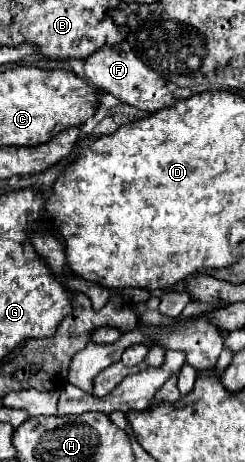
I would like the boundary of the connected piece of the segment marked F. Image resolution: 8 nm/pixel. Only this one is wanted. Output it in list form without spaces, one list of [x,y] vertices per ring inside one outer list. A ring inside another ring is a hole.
[[[127,42],[117,44],[117,48],[101,48],[93,56],[85,58],[85,80],[93,88],[103,88],[105,92],[113,94],[115,98],[127,102],[129,106],[135,106],[145,112],[157,112],[161,108],[167,108],[175,104],[175,96],[171,94],[169,84],[159,76],[155,70],[147,68],[133,52],[133,48]]]

